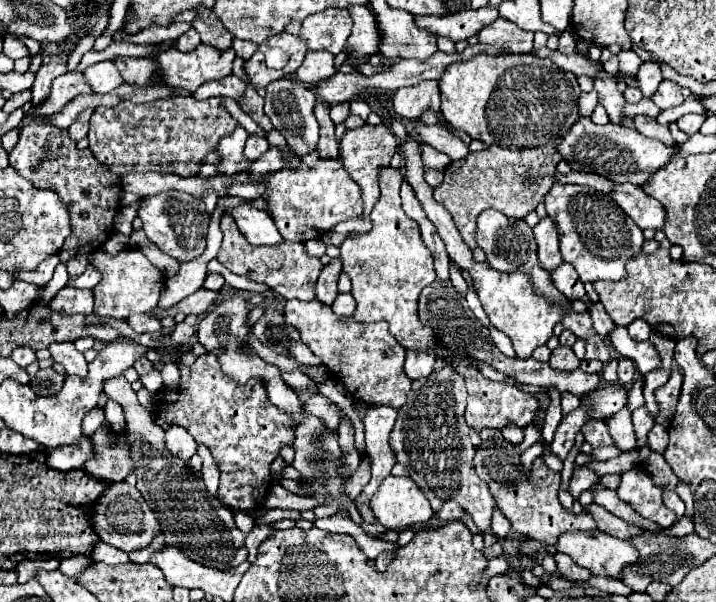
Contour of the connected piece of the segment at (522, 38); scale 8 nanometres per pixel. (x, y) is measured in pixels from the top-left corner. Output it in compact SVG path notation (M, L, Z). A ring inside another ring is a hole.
M498 17L494 23L486 25L478 33L478 41L502 49L506 53L530 53L532 51L532 31L518 29L512 21Z

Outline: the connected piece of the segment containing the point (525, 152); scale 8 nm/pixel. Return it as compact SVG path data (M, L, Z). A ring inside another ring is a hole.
M490 145L482 151L470 153L460 161L452 161L444 169L444 181L434 189L434 199L442 203L460 231L464 243L470 249L476 249L476 217L484 209L502 211L508 219L518 221L536 209L536 205L544 199L544 195L554 185L556 165L562 161L560 153L554 145L534 147L534 149L504 149L498 145Z

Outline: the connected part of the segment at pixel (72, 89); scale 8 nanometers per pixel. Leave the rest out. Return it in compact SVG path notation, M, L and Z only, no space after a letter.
M66 73L66 75L60 75L52 81L52 87L50 87L50 95L34 107L34 111L38 115L50 115L50 113L58 113L72 97L80 95L80 93L92 93L90 85L84 83L82 75L80 73Z

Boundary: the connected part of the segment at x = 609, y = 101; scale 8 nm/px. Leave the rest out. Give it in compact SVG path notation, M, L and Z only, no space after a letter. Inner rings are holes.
M610 77L608 79L594 79L594 89L598 91L600 103L606 107L610 121L616 125L624 125L624 121L626 121L626 117L624 117L626 99L618 91L616 83Z

